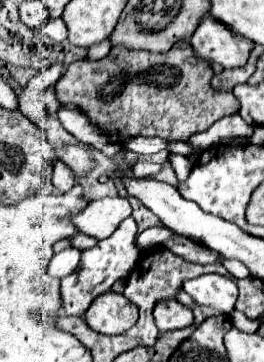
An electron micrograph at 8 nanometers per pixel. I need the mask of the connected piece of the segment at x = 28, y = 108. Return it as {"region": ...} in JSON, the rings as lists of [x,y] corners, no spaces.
{"region":[[[54,63],[48,69],[44,69],[42,73],[38,73],[34,79],[30,79],[30,83],[22,89],[22,93],[18,97],[20,99],[20,113],[24,117],[28,117],[42,131],[42,135],[46,135],[44,123],[48,121],[48,113],[42,103],[42,93],[48,85],[52,85],[60,77],[62,77],[62,63]]]}

